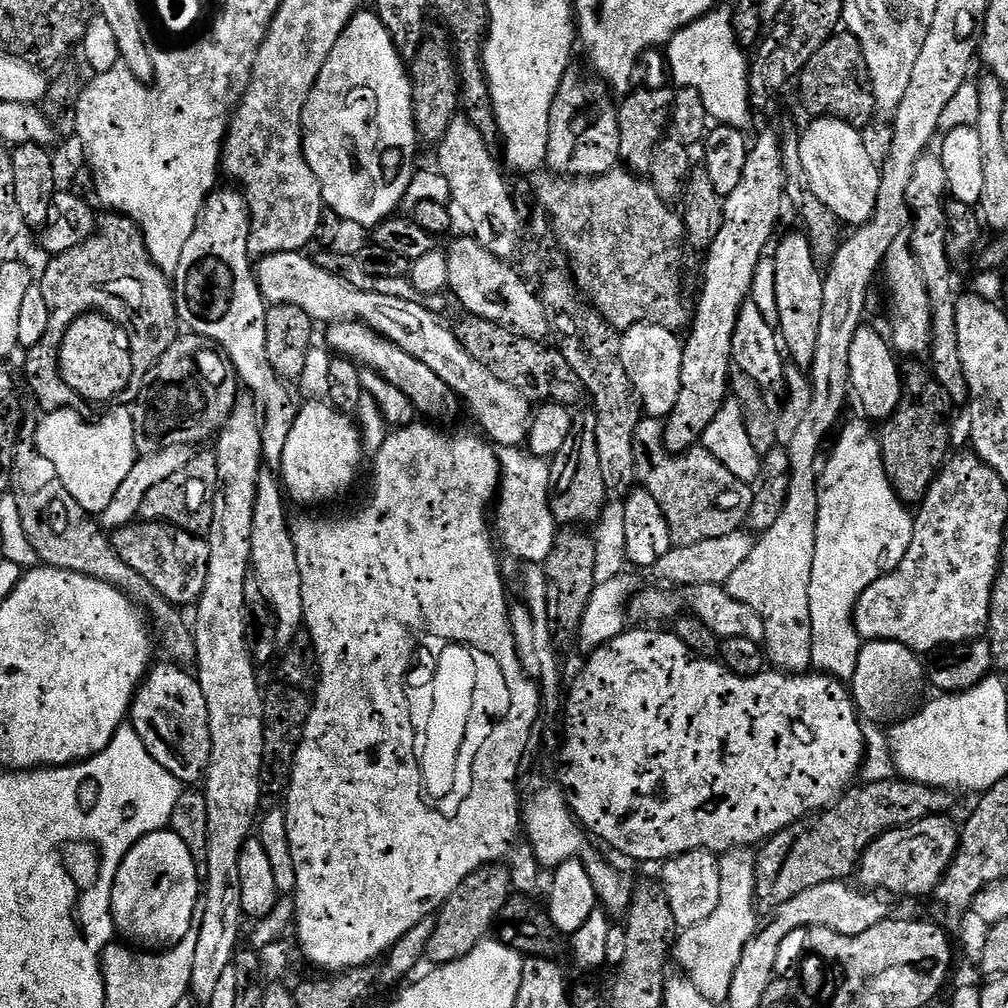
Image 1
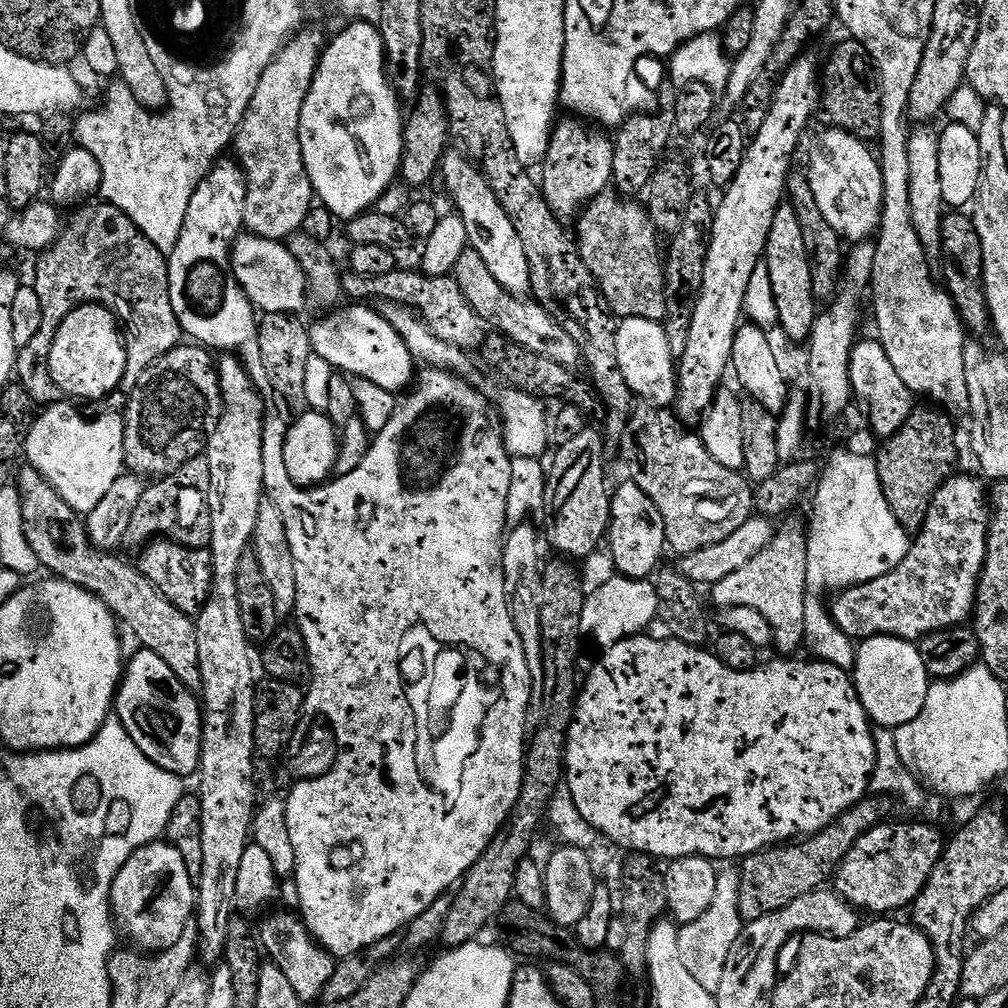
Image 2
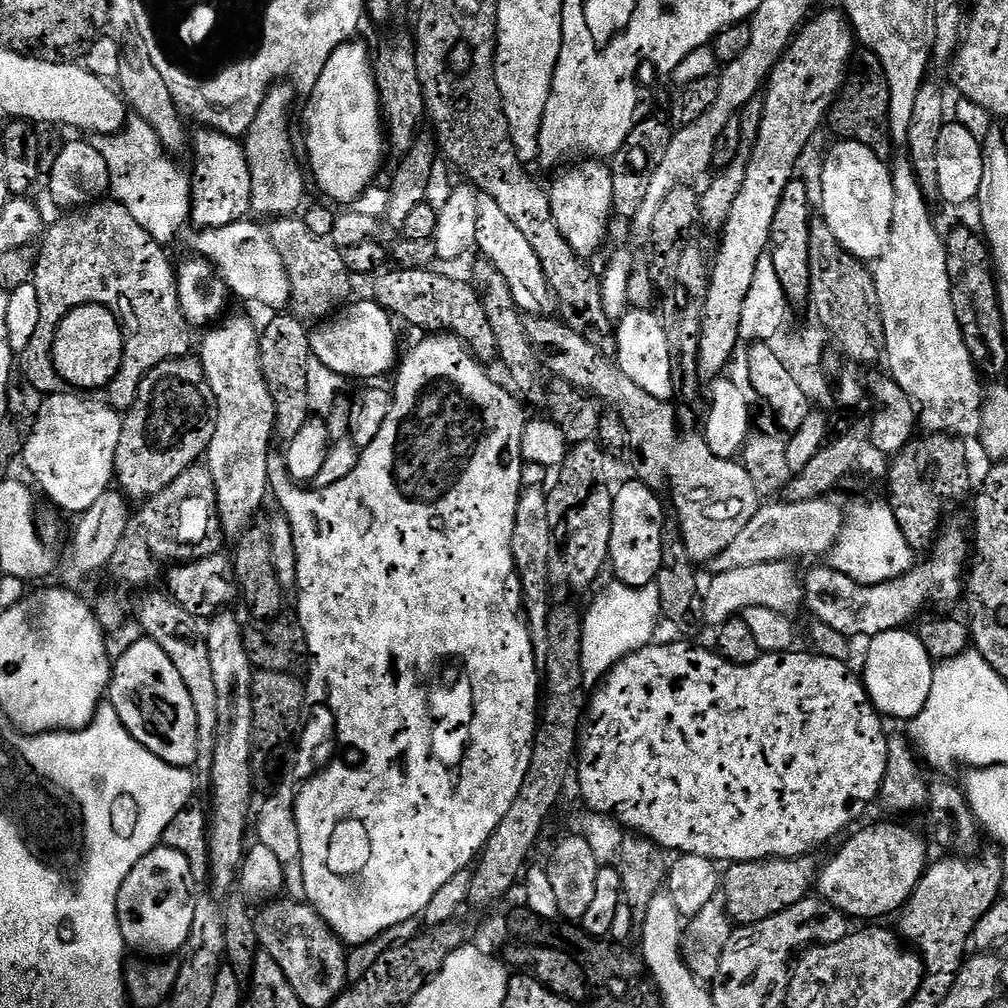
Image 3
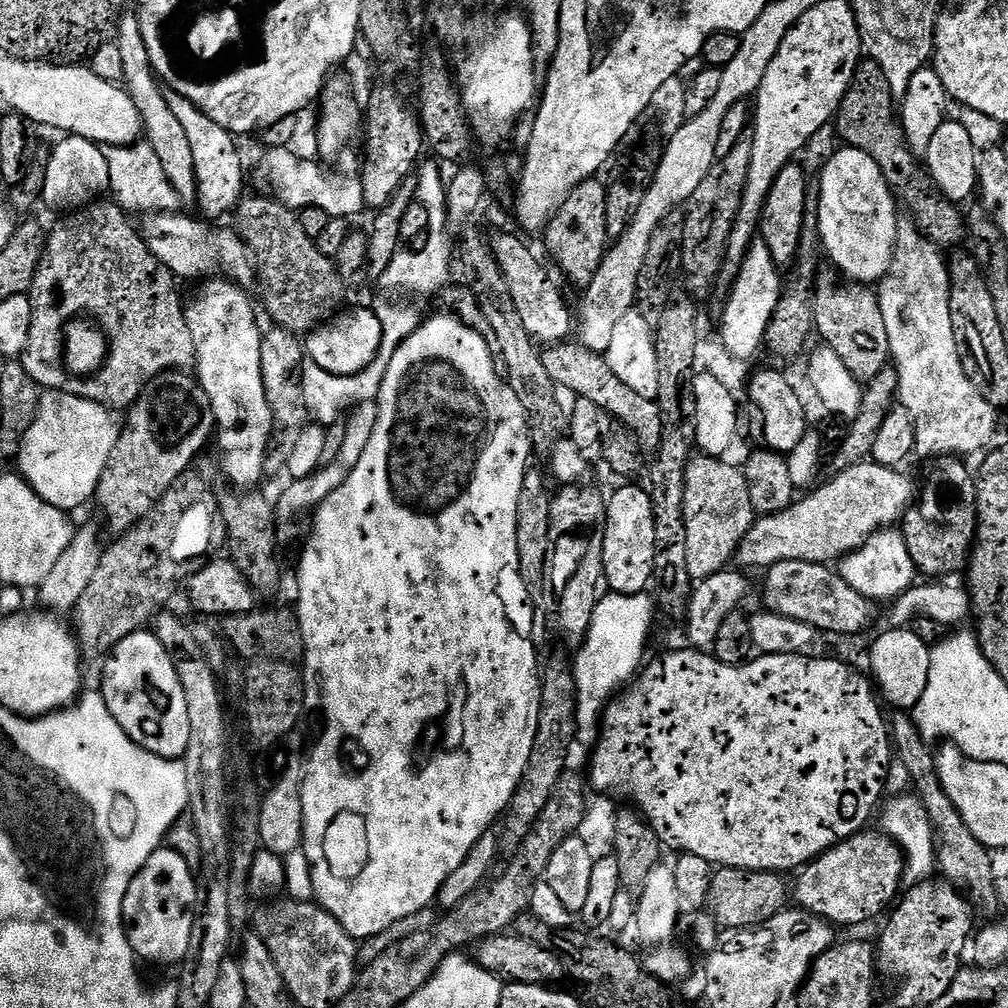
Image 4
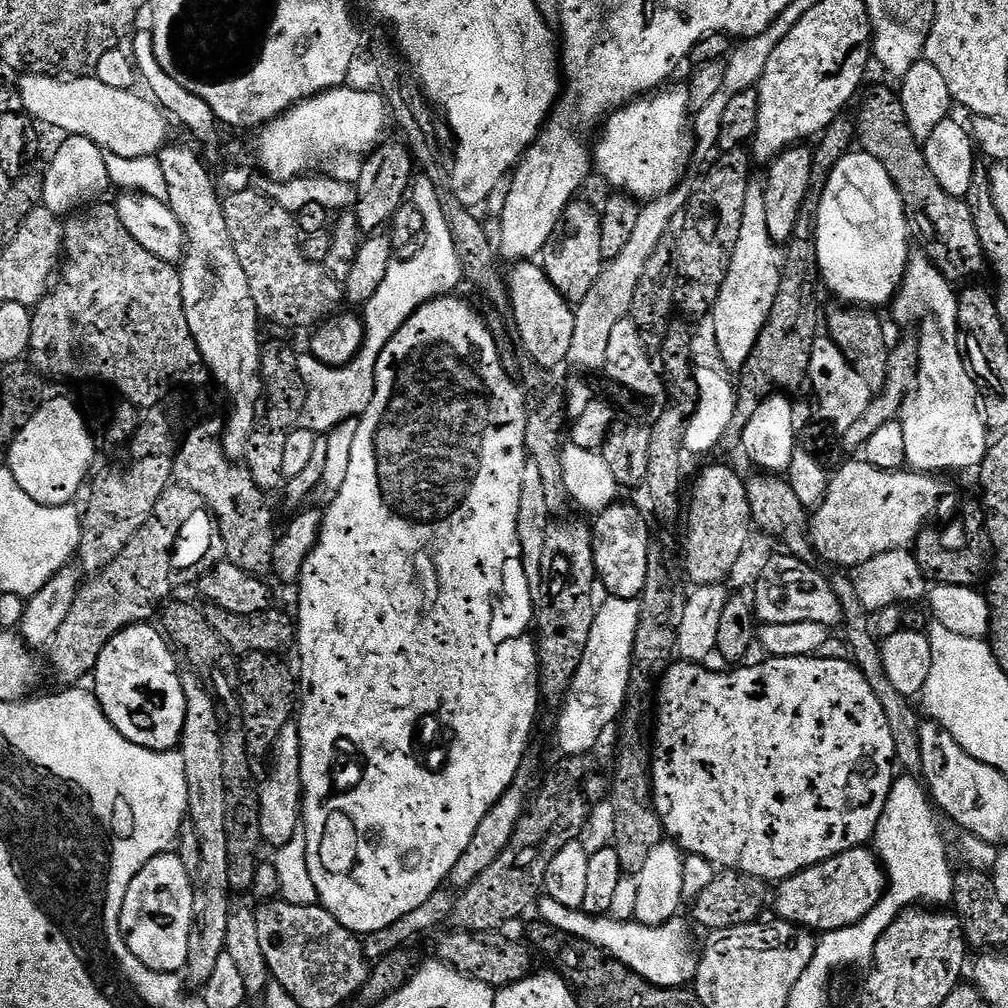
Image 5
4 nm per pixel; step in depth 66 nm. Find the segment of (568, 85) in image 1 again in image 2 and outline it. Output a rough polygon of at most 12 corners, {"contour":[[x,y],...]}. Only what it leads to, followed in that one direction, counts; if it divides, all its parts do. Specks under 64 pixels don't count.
{"contour":[[561,119],[542,165],[564,222],[609,191],[613,141]]}

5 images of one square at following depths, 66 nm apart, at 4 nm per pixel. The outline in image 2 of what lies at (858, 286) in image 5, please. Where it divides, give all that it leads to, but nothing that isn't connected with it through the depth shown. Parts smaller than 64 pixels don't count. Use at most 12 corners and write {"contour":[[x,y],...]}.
{"contour":[[828,130],[818,206],[845,241],[871,241],[884,212],[879,159]]}

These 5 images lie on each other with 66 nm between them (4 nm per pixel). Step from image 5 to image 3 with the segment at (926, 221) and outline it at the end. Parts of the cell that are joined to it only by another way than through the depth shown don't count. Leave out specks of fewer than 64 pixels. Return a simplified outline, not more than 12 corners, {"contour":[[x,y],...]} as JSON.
{"contour":[[857,51],[826,117],[840,140],[894,152],[882,62]]}

